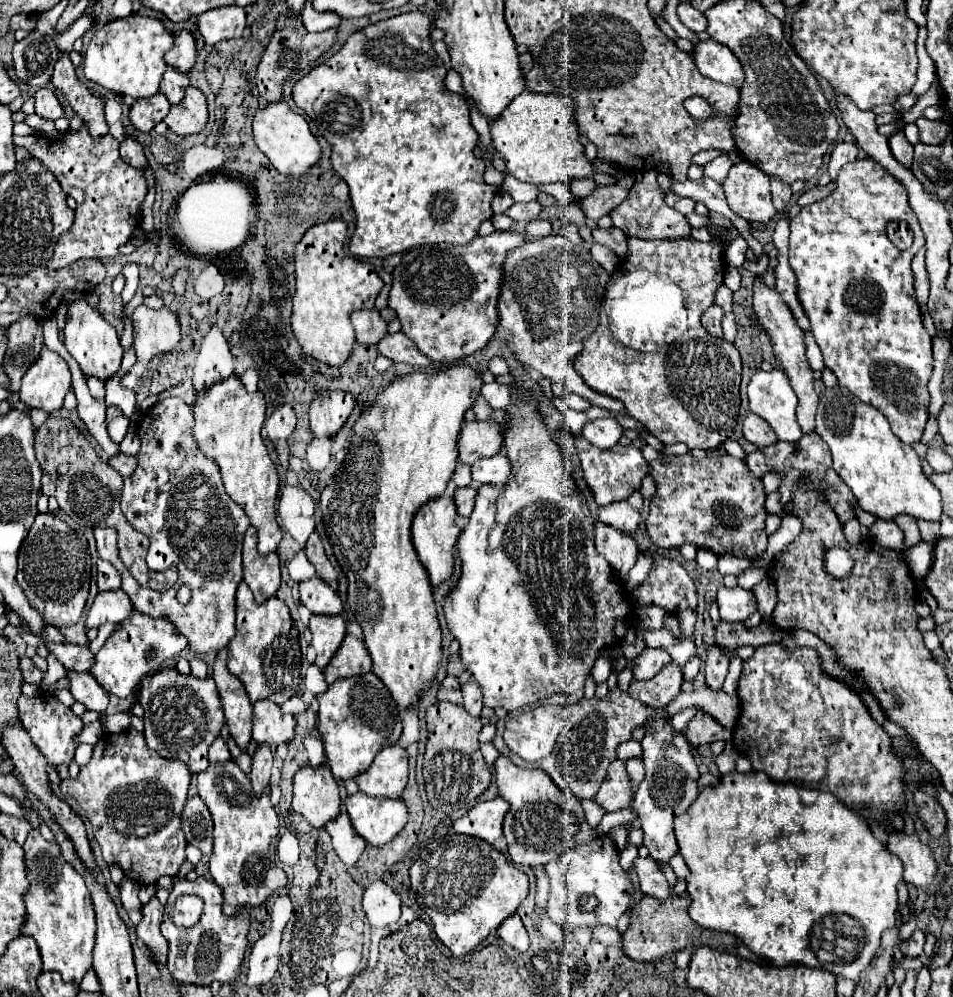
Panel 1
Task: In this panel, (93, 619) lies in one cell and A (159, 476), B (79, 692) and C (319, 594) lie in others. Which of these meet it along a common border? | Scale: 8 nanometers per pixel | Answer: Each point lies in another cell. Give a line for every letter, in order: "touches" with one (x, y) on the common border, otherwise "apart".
A: touches (128, 597)
B: apart
C: apart

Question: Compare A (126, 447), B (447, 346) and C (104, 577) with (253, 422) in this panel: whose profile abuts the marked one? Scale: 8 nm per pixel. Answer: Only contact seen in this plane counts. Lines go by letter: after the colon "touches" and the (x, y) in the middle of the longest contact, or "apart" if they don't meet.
A: apart
B: apart
C: apart

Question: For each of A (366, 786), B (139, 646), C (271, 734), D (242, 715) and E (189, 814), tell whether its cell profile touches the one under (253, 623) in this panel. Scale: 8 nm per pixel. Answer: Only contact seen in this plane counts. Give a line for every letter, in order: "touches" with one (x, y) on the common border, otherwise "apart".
A: apart
B: apart
C: touches (267, 699)
D: touches (237, 677)
E: apart

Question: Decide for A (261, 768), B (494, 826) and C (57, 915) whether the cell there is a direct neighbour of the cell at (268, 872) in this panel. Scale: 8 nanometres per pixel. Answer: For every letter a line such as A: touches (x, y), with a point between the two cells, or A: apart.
A: touches (253, 789)
B: apart
C: apart

